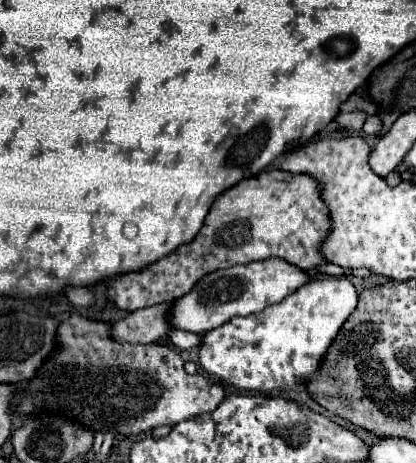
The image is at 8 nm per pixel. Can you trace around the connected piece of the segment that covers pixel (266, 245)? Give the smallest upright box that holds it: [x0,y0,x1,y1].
[110,167,332,311]

